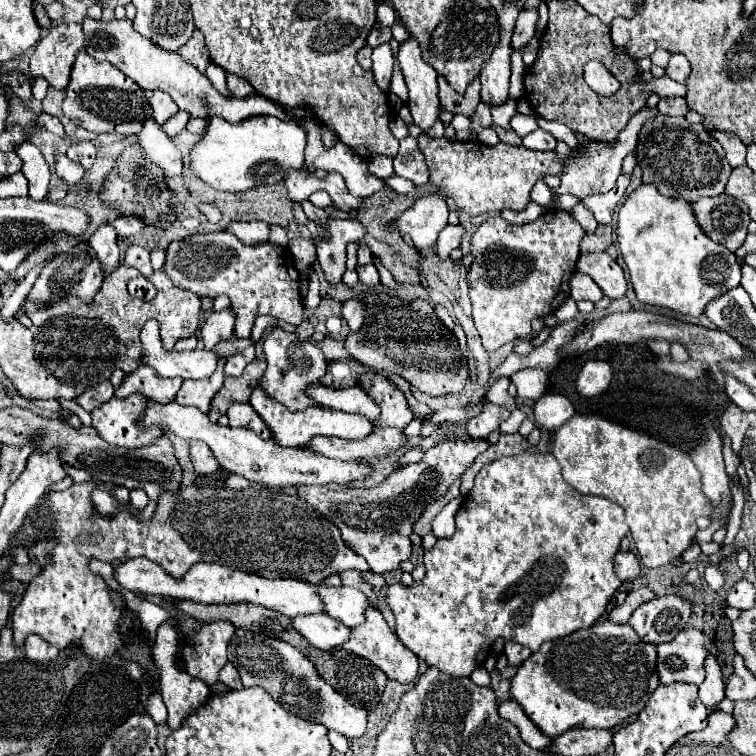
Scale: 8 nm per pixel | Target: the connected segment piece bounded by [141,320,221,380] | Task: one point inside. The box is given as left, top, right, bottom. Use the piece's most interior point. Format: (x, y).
(197, 363)

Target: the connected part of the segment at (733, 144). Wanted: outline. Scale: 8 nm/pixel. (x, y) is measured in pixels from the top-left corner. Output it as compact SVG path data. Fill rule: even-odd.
M711 132L723 146L723 150L727 152L727 162L731 164L731 168L743 166L745 164L745 146L741 144L741 140L737 140L735 136L725 136L725 132Z

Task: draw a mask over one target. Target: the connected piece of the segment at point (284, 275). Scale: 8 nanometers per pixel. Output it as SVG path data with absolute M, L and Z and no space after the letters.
M231 232L195 234L189 240L169 244L165 272L173 280L173 284L177 284L179 288L185 288L189 292L195 292L197 296L217 298L219 294L227 294L231 300L233 314L235 314L235 336L237 338L251 336L251 328L253 328L253 322L257 316L273 316L273 318L289 322L289 324L303 322L303 300L299 294L299 272L293 266L293 256L287 246L277 246L271 242L247 246Z

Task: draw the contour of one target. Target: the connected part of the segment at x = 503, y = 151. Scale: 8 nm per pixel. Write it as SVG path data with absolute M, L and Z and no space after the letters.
M541 128L527 134L523 138L523 146L485 146L481 142L451 142L445 138L429 138L427 134L419 134L417 144L431 170L431 184L441 188L449 198L455 200L459 210L471 216L501 210L525 210L531 200L529 192L533 184L547 174L561 176L561 168L565 168L567 164L567 160L557 162L555 152L537 152L555 150L557 146L557 140Z

